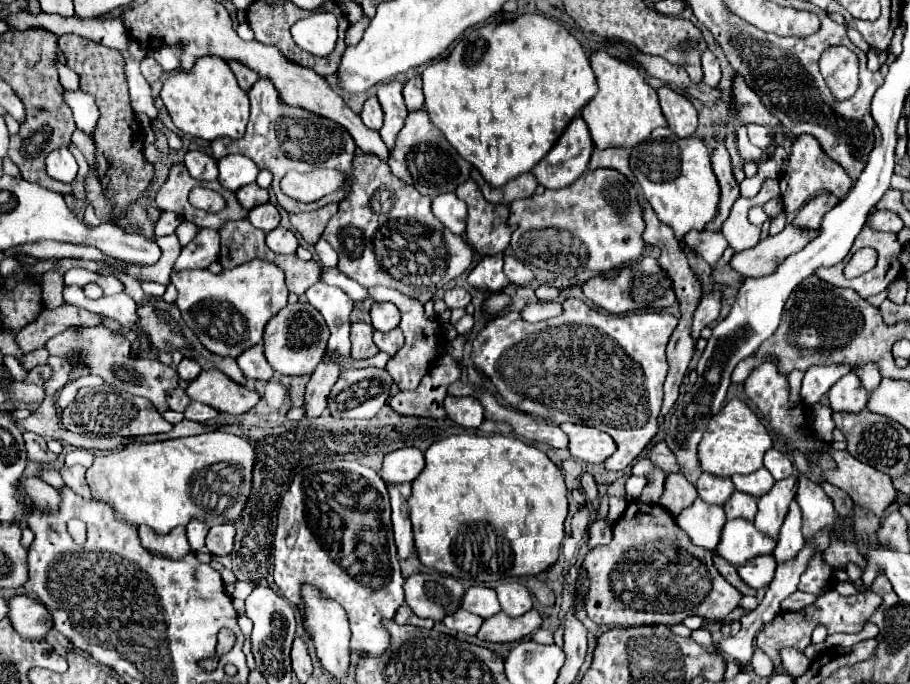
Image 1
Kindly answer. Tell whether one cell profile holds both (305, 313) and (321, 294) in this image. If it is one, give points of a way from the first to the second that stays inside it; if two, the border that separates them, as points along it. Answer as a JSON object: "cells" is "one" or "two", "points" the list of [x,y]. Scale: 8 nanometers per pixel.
{"cells":"two","points":[[303,299],[322,314],[329,329],[329,339],[325,348],[323,362]]}

